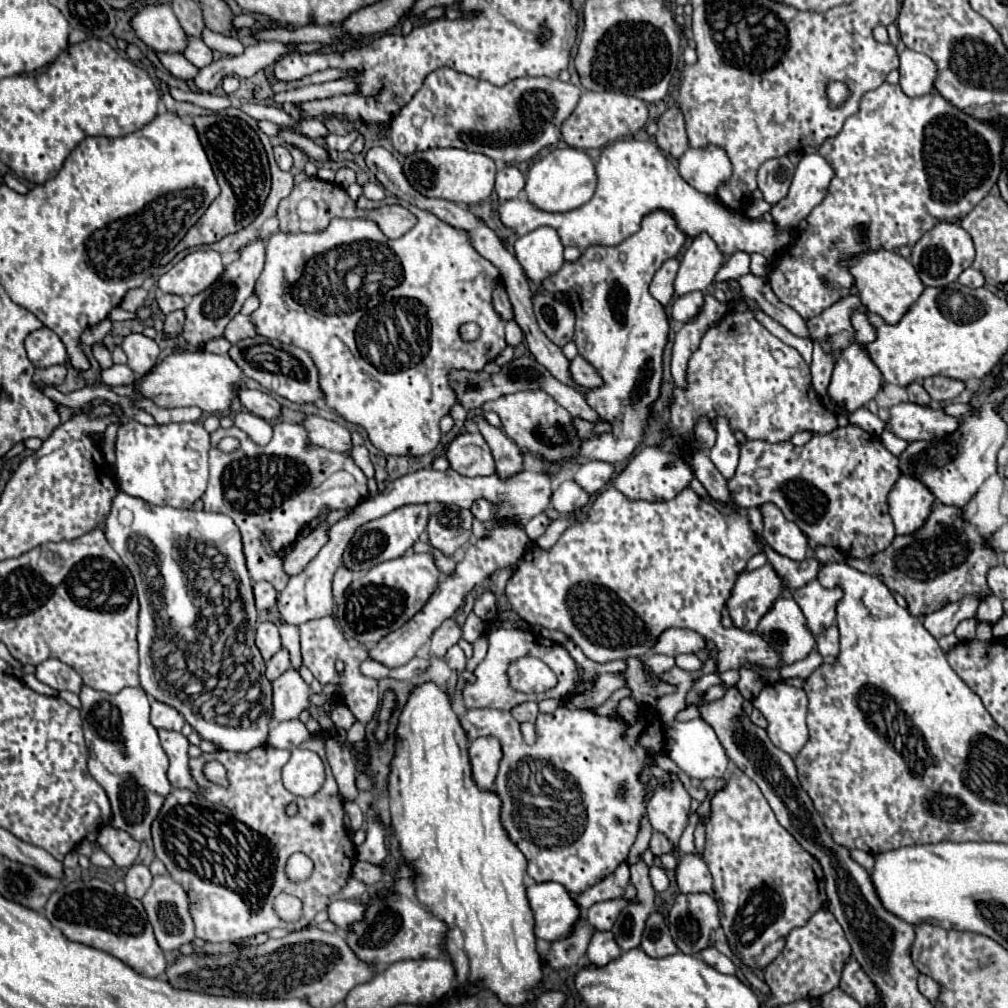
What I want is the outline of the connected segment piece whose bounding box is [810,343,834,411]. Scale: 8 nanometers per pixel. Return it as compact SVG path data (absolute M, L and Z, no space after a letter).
M814 347L814 353L812 353L812 365L810 365L810 371L812 371L812 385L816 389L816 393L822 397L824 405L834 411L834 407L830 407L830 399L826 399L826 387L830 383L830 371L834 369L834 357L832 355L826 355L822 351L822 347Z

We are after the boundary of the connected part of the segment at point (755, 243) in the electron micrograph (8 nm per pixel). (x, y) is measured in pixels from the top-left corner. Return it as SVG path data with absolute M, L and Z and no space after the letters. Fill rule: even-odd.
M630 137L614 141L612 145L602 149L602 155L596 163L596 173L598 173L596 193L582 207L568 213L548 213L534 207L530 201L510 199L510 201L502 201L498 207L502 223L506 227L512 227L518 235L526 235L538 227L548 225L558 231L562 245L572 245L582 249L588 249L590 245L610 247L634 235L640 227L642 215L662 207L674 215L678 229L682 233L694 239L694 235L706 231L720 245L720 251L726 257L732 255L734 251L746 251L746 253L756 251L770 259L772 255L778 256L792 239L788 231L778 231L774 223L768 223L764 219L742 221L742 217L736 211L722 205L718 197L704 195L694 187L690 187L680 177L678 169L666 159L666 155L654 143L648 141L644 143Z

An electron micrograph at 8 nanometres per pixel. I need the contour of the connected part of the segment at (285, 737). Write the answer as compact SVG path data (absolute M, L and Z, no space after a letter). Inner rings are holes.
M290 719L272 727L268 745L278 749L296 749L300 743L308 741L310 737L312 733L306 729L306 725L300 719Z

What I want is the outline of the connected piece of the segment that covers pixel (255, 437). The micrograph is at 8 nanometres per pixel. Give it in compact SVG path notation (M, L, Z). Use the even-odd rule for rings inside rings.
M250 411L236 413L234 415L234 425L238 429L242 429L244 433L248 433L250 439L254 443L258 443L258 445L266 445L272 439L272 425L266 419L258 417L258 415L250 413Z

